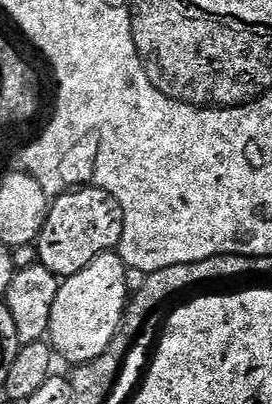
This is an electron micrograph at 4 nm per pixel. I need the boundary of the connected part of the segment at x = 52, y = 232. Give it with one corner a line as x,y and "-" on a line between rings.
86,186
68,190
50,201
47,217
37,241
38,263
55,276
66,278
85,270
93,258
116,251
123,233
121,202
100,188

